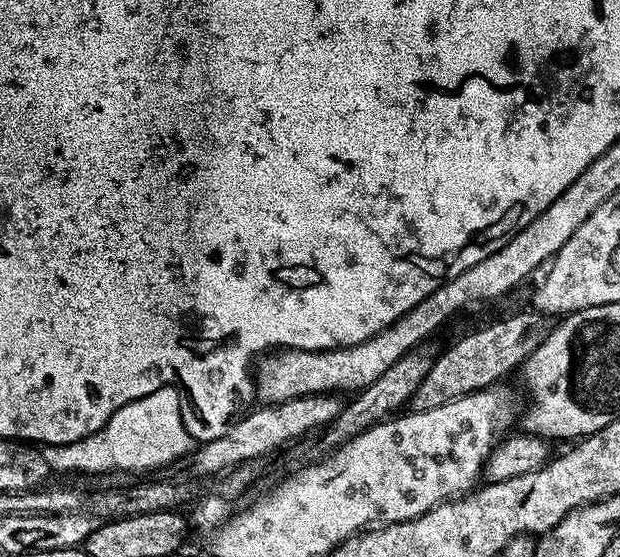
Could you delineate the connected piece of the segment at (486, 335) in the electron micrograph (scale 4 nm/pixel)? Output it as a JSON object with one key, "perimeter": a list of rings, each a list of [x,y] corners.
{"perimeter":[[[538,312],[513,314],[500,322],[491,322],[472,334],[467,334],[449,347],[443,355],[435,358],[429,376],[421,380],[417,392],[413,392],[409,406],[414,413],[429,412],[429,408],[441,408],[441,404],[453,404],[461,396],[469,396],[478,390],[486,390],[504,381],[506,374],[520,369],[523,361],[549,336],[553,322],[548,315]]]}

